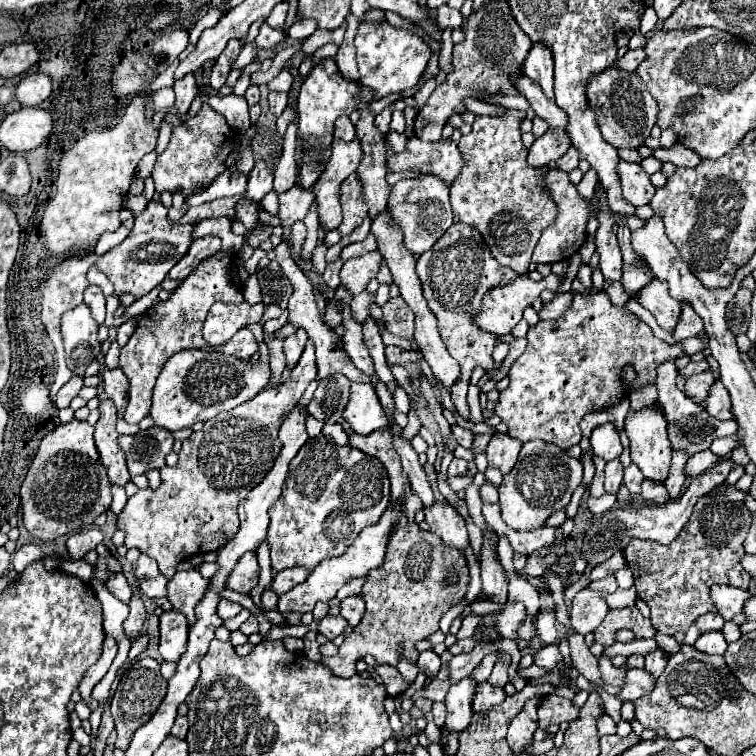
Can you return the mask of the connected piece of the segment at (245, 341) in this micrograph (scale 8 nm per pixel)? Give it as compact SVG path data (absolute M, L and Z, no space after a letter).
M243 328L233 336L231 342L225 344L225 354L237 356L241 360L249 360L259 350L259 344L248 328Z

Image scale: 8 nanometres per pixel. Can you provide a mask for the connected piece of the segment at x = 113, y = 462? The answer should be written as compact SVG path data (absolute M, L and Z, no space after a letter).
M103 400L101 406L101 418L95 424L95 446L97 452L101 456L103 466L107 468L107 476L109 482L115 486L125 486L131 482L127 464L125 464L125 454L121 450L121 446L117 444L117 430L115 430L115 422L117 422L117 414L115 414L115 406L113 400Z

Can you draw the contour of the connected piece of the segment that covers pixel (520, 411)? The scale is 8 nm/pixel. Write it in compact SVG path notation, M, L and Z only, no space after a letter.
M573 292L573 302L569 310L557 318L557 320L545 320L537 322L527 332L527 350L523 356L515 360L515 364L509 370L511 384L501 392L499 402L495 406L495 414L507 424L507 434L511 438L517 438L521 442L529 440L543 440L557 444L565 450L579 444L581 440L581 428L579 422L585 414L611 408L621 398L629 394L625 384L621 382L621 370L625 366L635 366L635 390L655 382L657 378L657 366L665 360L675 360L677 356L685 354L681 346L669 346L667 342L653 336L651 328L631 314L625 306L611 304L609 296L605 292L595 294L579 294Z

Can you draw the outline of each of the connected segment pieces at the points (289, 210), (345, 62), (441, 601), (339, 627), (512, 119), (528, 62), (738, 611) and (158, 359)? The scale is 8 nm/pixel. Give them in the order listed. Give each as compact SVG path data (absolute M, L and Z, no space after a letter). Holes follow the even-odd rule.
M291 188L289 192L279 194L279 218L283 220L283 226L293 226L293 222L303 220L313 200L313 192L301 188Z
M353 14L347 16L347 22L349 22L349 26L347 26L347 32L345 32L345 40L339 46L339 52L335 56L335 62L337 62L337 68L339 68L339 72L341 72L343 78L359 82L359 70L357 70L355 46L353 46L353 38L355 38L355 32L357 32L359 22L355 20Z
M385 426L369 436L351 434L349 446L359 448L359 450L367 452L369 456L379 458L385 464L391 483L391 499L400 500L404 505L401 506L401 516L389 536L383 566L375 568L373 572L367 574L369 578L361 592L365 598L365 604L367 604L361 624L353 630L353 634L349 634L343 640L343 644L339 646L339 654L335 654L331 658L323 658L323 666L327 666L329 670L333 670L333 674L343 676L343 678L349 678L355 674L353 666L365 654L371 654L379 664L397 666L399 644L405 646L405 658L415 662L419 656L419 652L415 652L415 642L423 640L439 630L441 616L465 596L467 586L469 586L469 568L467 568L465 556L457 548L445 546L439 536L421 531L414 520L415 514L423 508L423 504L420 498L412 492L409 478L405 476L405 472L401 468L401 460L393 448L393 432L391 432L390 426ZM367 442L375 442L375 444L367 444ZM371 446L379 446L379 448L371 448ZM451 570L459 572L459 576L463 576L463 582L459 582L455 586L447 586L445 576Z
M325 616L325 618L319 622L319 626L317 626L317 630L319 630L327 640L335 640L337 636L343 634L345 628L347 628L347 620L345 620L343 616Z
M505 110L499 116L475 116L473 130L459 140L459 152L463 156L463 168L451 184L451 206L453 212L459 216L461 222L477 228L491 250L493 258L515 270L517 274L525 274L531 264L533 248L541 236L541 232L551 226L557 218L557 204L553 202L551 194L545 188L545 172L549 166L543 168L531 168L527 164L527 148L521 142L519 124L525 120L525 112L521 110Z
M533 42L525 58L525 74L535 80L545 96L553 98L553 54L543 42Z
M717 586L717 588L713 588L711 596L713 596L713 602L715 602L719 614L725 620L731 620L735 624L747 622L743 604L753 596L749 590L741 590L741 588L733 588L733 586Z
M219 250L215 256L205 258L185 280L181 280L181 284L171 292L169 300L159 302L151 310L151 314L143 316L137 322L135 332L129 338L127 346L121 348L121 370L125 372L125 376L131 382L131 394L129 394L129 406L125 410L125 422L139 424L145 416L149 416L153 386L155 386L155 380L157 380L163 364L173 354L171 346L177 344L179 352L187 350L187 348L203 350L207 342L203 340L201 328L203 328L209 308L217 300L221 300L221 302L241 302L243 300L241 286L235 282L233 274L231 274L233 268L235 268L233 254ZM175 322L179 322L179 328L173 326ZM149 326L153 326L153 330L149 330Z

